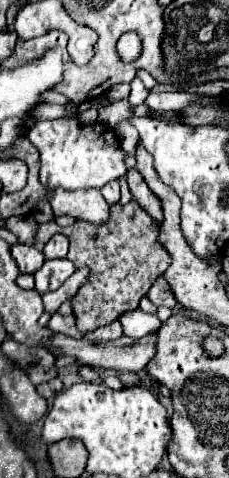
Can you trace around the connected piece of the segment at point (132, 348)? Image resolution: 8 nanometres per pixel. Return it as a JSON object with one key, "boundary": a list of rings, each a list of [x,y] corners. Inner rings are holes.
{"boundary":[[[56,334],[56,342],[64,346],[66,356],[78,358],[78,362],[98,368],[116,368],[128,372],[142,372],[152,360],[156,336],[148,334],[144,338],[122,336],[112,342],[84,342],[84,338],[74,340],[64,334]]]}

